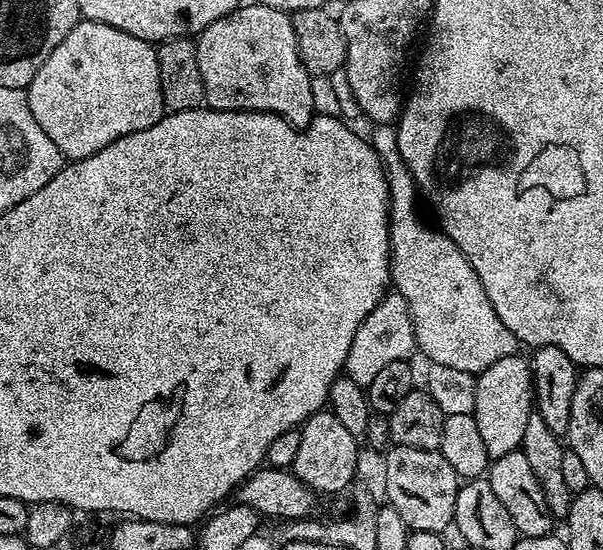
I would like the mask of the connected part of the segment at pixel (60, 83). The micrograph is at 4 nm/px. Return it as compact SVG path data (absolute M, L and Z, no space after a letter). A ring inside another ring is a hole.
M84 18L78 20L72 33L68 33L52 53L48 53L48 61L40 65L25 93L36 125L52 137L52 145L56 145L56 149L70 161L92 157L92 153L104 149L104 145L112 145L112 141L128 137L128 133L148 129L148 125L156 125L167 110L160 89L157 46L140 37L132 37L132 33L124 33L124 29Z

